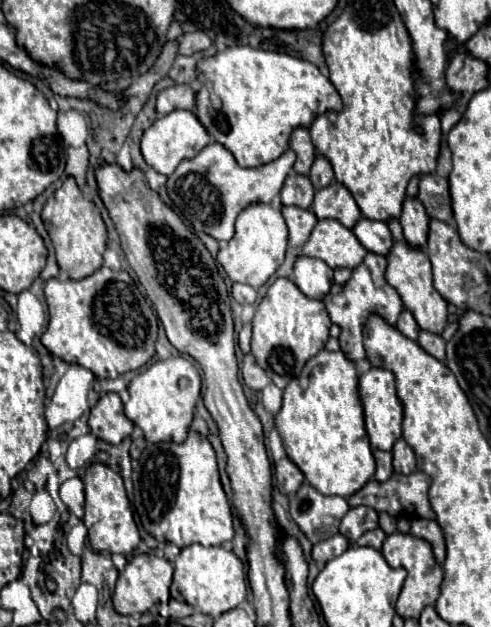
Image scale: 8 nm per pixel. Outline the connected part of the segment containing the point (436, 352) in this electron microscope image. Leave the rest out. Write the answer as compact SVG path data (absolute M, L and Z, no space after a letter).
M421 330L419 332L419 340L423 350L427 350L431 356L435 356L437 360L445 360L445 340L441 334L435 334L435 332L427 332L427 330Z

